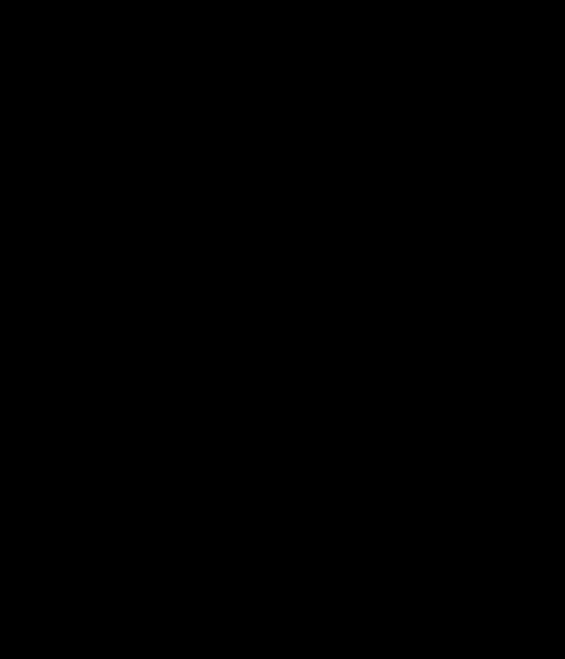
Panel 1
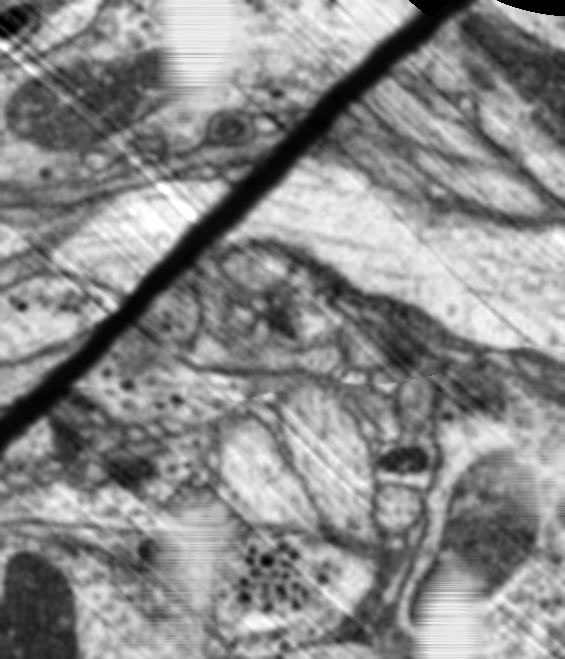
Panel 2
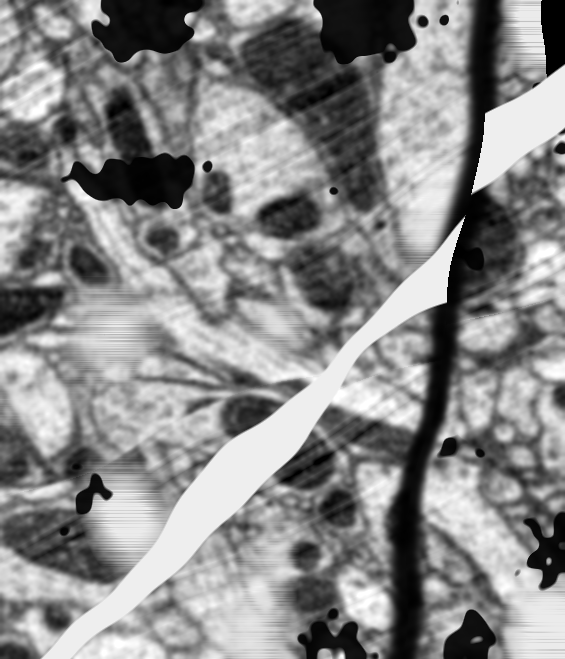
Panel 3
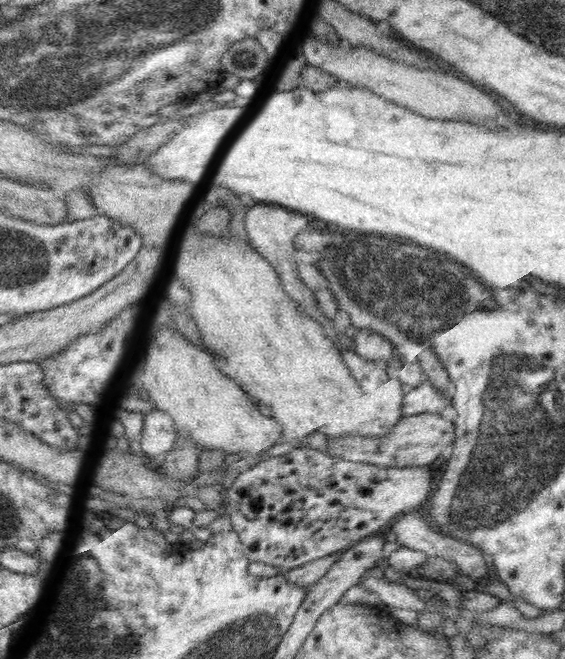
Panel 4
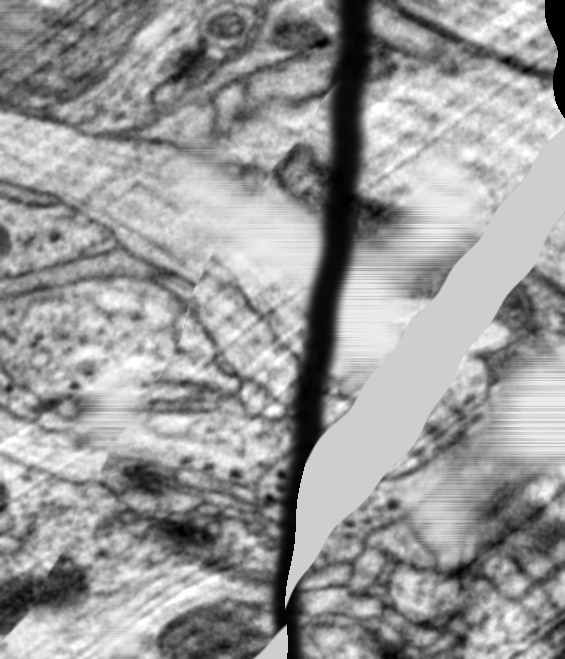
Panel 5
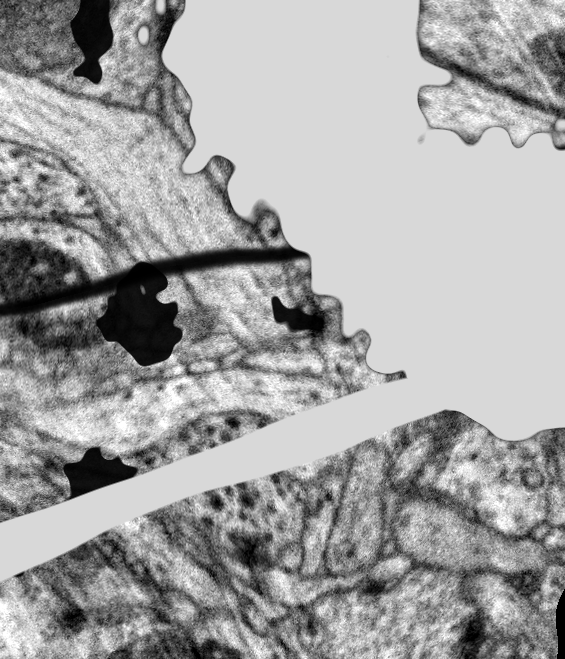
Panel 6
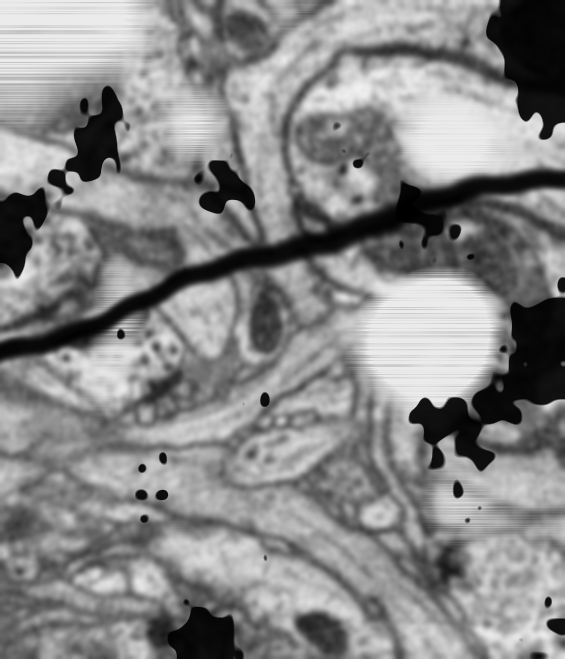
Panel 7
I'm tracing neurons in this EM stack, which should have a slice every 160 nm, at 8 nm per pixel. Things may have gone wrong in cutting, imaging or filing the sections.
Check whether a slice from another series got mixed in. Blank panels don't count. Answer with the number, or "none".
3

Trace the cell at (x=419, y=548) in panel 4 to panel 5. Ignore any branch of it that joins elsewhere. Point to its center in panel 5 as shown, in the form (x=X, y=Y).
(x=397, y=540)

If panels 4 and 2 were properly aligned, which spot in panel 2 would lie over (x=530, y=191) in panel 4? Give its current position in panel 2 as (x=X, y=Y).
(x=530, y=264)

